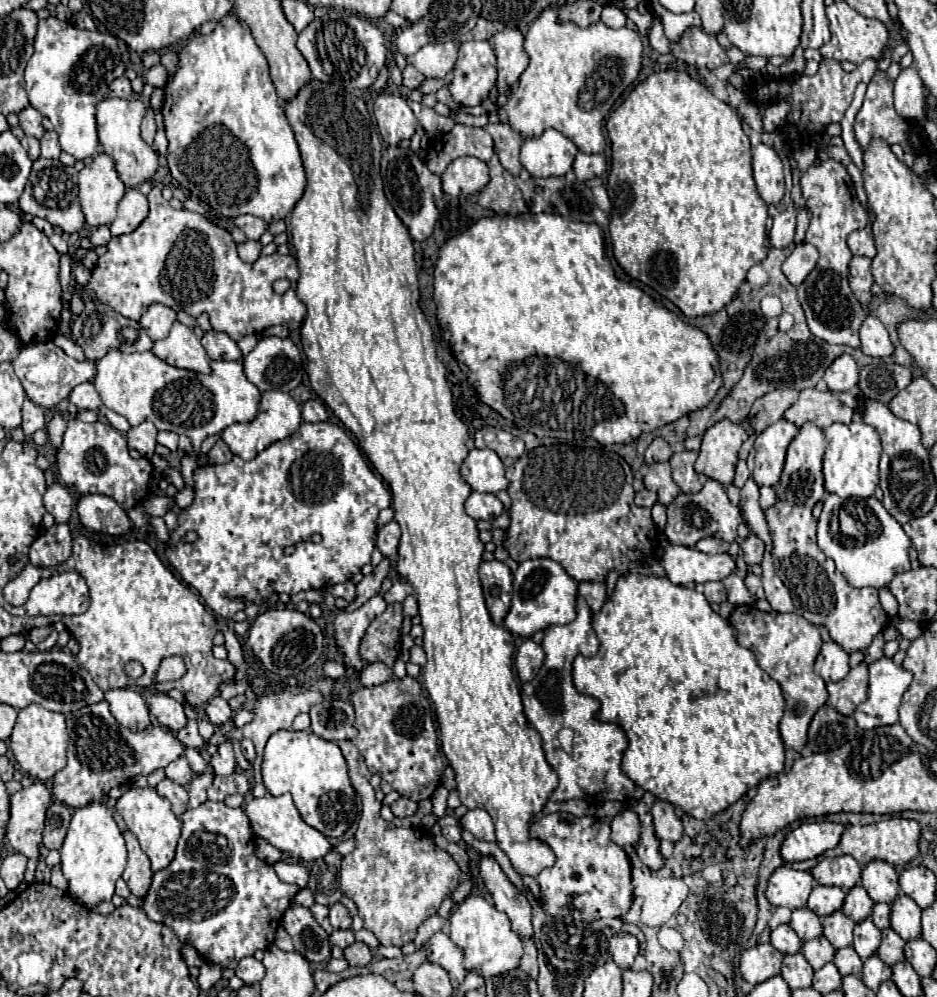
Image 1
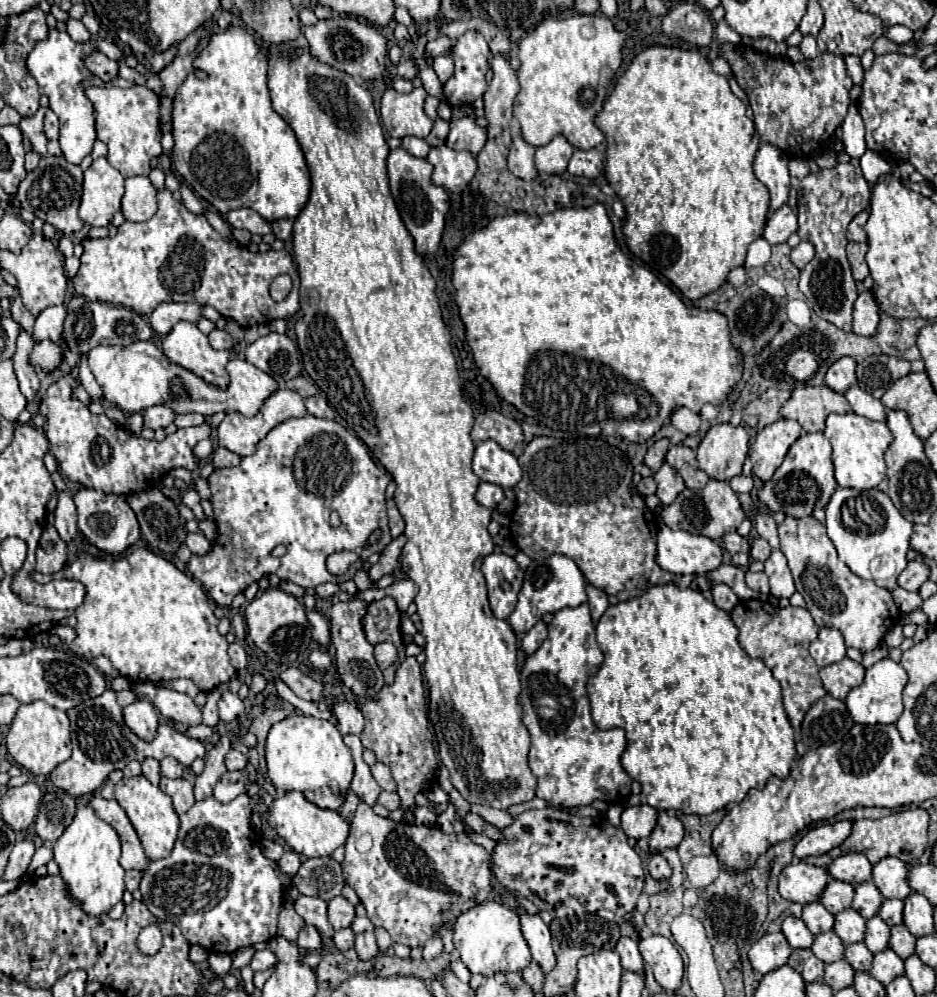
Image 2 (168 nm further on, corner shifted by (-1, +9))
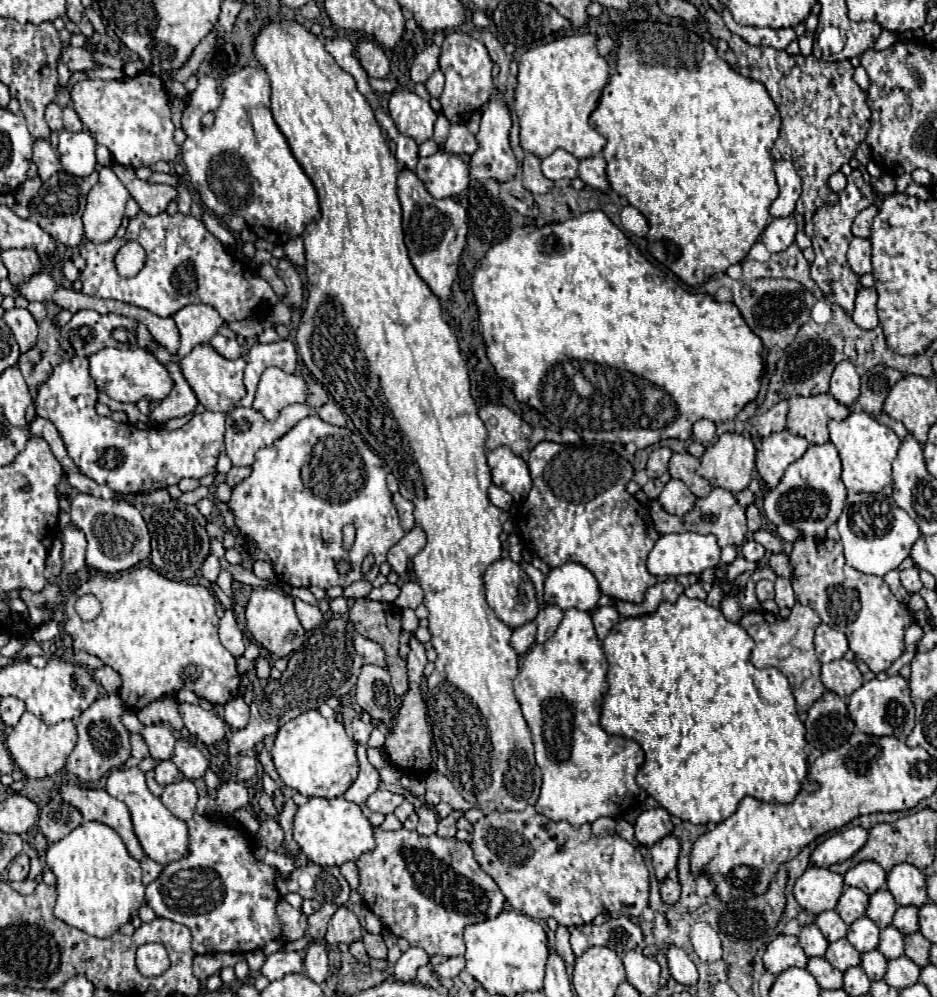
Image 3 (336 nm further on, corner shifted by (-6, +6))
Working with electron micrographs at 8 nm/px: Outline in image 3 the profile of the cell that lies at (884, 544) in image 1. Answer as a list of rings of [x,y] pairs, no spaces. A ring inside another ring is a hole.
[[[881,492],[879,494],[849,494],[843,514],[837,520],[837,528],[841,534],[841,544],[843,544],[847,564],[859,572],[875,574],[875,576],[885,576],[889,570],[899,568],[899,564],[909,556],[909,550],[915,544],[915,540],[921,536],[917,522],[905,510],[897,508],[895,502],[889,496],[883,496]]]

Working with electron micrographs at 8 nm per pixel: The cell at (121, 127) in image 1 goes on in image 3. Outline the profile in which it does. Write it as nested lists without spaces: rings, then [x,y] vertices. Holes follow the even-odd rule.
[[[151,72],[119,80],[81,80],[71,88],[71,104],[93,140],[107,146],[121,166],[137,170],[159,160],[171,162],[179,154],[179,146],[173,140],[175,126],[171,122],[169,96],[163,80]]]

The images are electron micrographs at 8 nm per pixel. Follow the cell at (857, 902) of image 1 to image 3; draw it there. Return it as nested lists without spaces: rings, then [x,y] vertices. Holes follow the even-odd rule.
[[[881,888],[879,892],[871,894],[869,898],[869,908],[867,908],[867,916],[879,926],[879,928],[885,928],[891,924],[893,920],[893,914],[897,910],[897,902],[893,898],[893,894],[887,890],[887,888]]]

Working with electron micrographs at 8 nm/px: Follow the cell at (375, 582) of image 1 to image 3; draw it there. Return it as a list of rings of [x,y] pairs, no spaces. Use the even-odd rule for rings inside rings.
[[[415,526],[415,528],[413,528],[411,532],[407,532],[397,544],[393,544],[391,550],[389,550],[389,554],[387,554],[387,562],[391,564],[393,572],[403,574],[403,572],[407,570],[409,560],[411,560],[417,552],[421,552],[421,550],[425,548],[425,544],[427,544],[425,532],[423,532],[419,526]]]

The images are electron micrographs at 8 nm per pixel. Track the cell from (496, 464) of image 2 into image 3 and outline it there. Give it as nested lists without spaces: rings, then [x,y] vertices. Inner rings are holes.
[[[499,446],[489,452],[487,456],[491,474],[493,474],[493,484],[505,488],[517,502],[525,500],[533,482],[529,476],[527,462],[513,454],[507,446]]]

